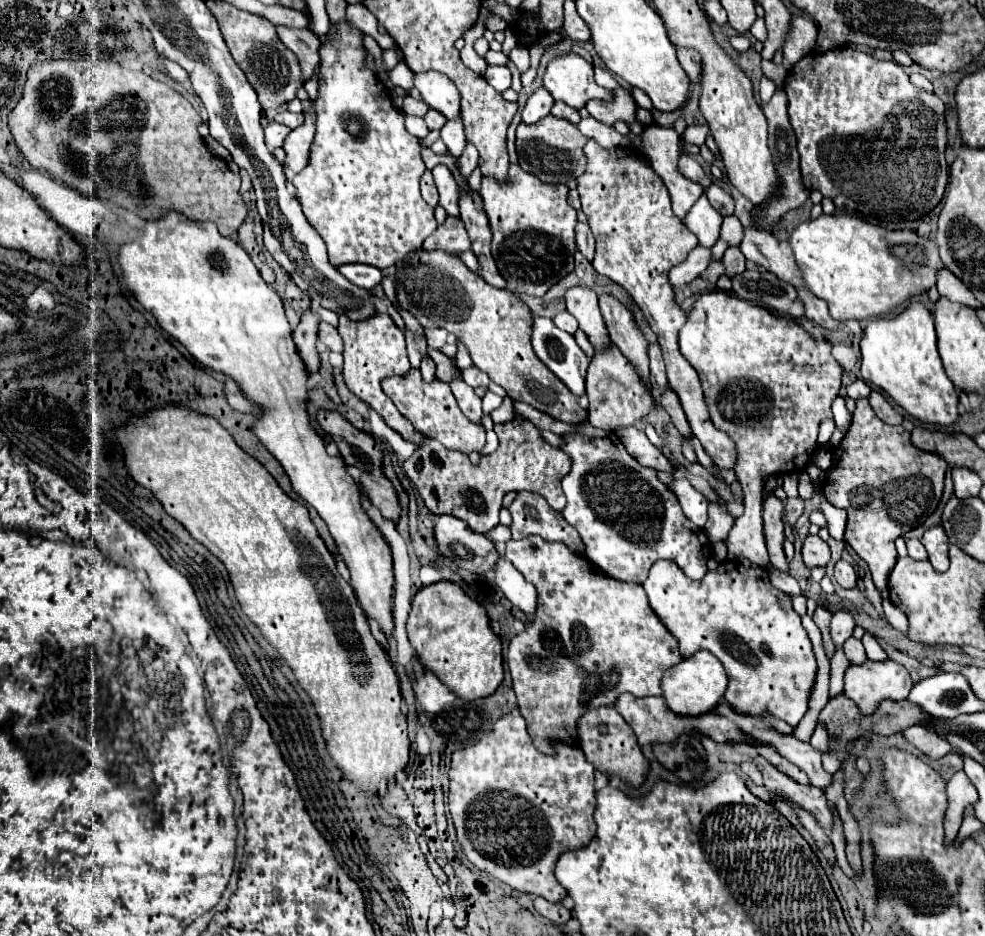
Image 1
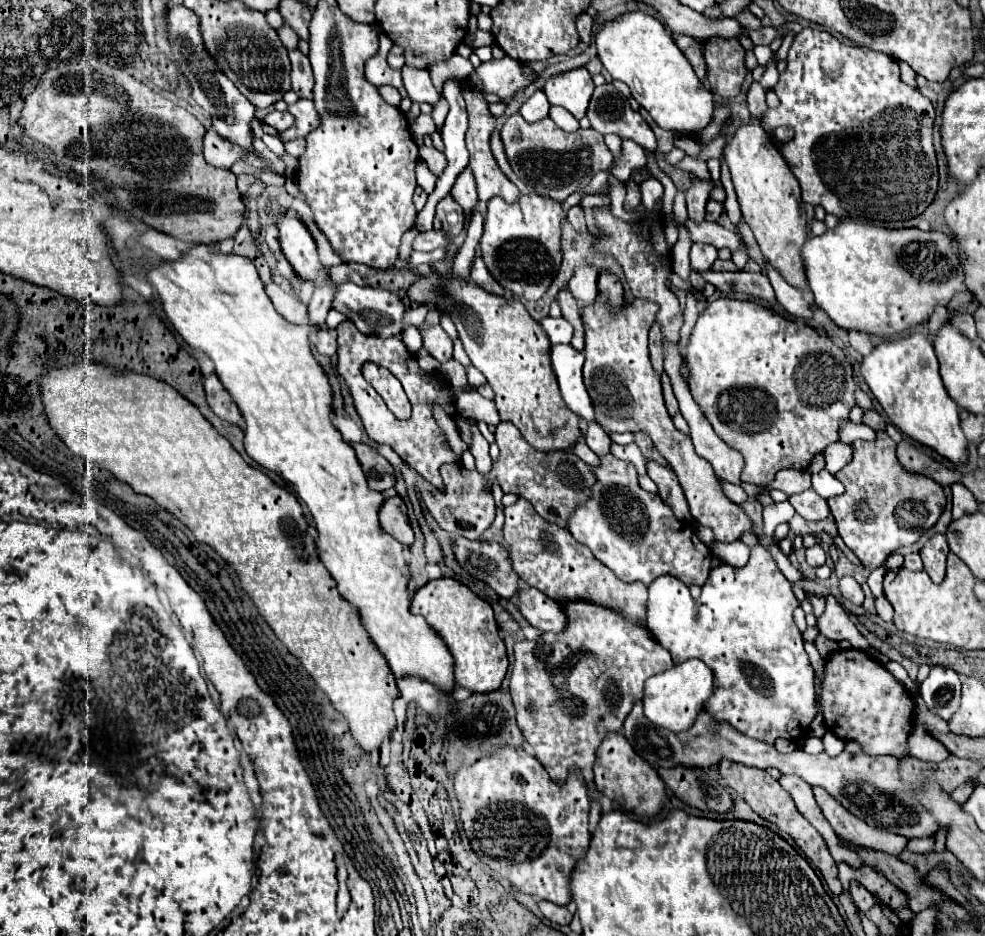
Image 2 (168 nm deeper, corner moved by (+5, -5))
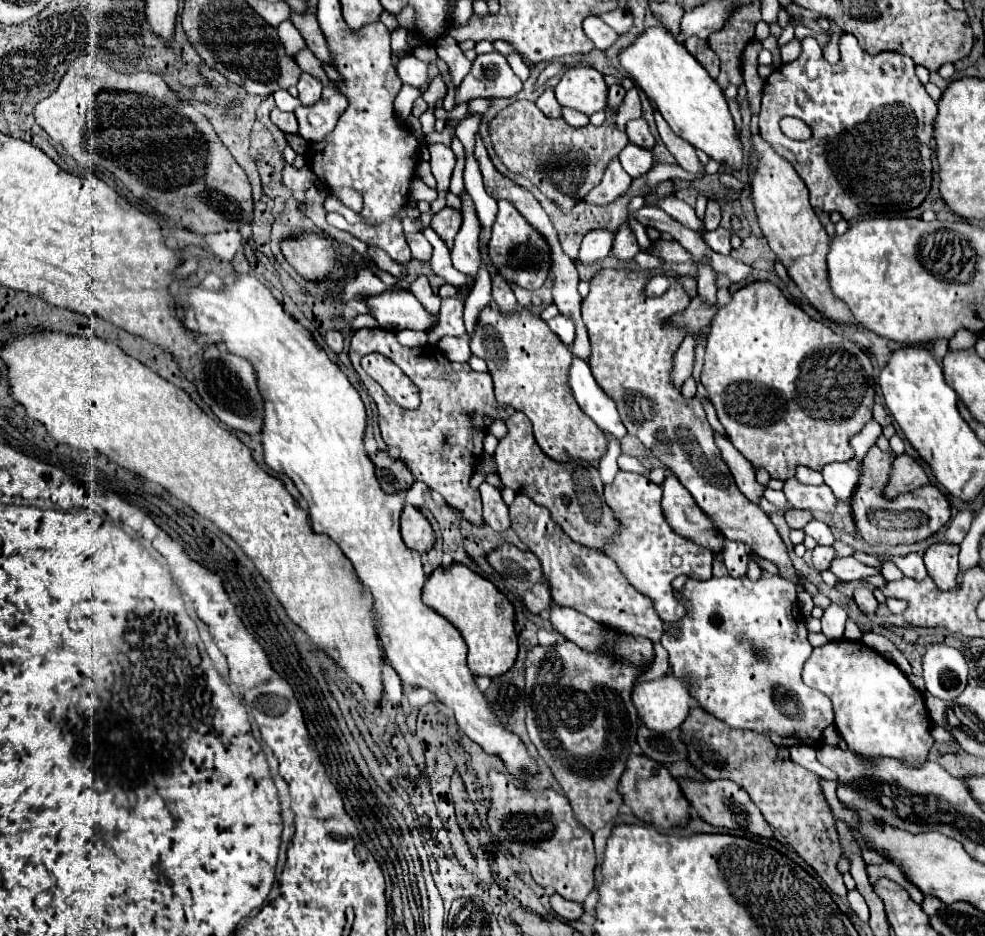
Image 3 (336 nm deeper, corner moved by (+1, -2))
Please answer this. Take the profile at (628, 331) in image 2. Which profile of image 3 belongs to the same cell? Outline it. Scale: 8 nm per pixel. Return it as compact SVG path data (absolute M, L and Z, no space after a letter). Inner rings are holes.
M601 269L591 279L591 291L583 299L581 311L583 311L583 323L587 325L589 339L591 339L589 367L591 367L593 377L597 379L597 383L605 391L605 395L609 395L615 401L617 411L619 411L621 421L627 427L627 431L631 435L639 437L643 441L643 445L649 447L653 451L653 455L675 473L675 477L681 481L681 485L693 495L695 503L711 519L713 527L723 537L727 537L731 541L741 541L741 543L749 545L759 557L773 561L781 569L781 577L799 585L799 577L797 577L799 573L793 569L781 537L777 541L777 531L775 531L769 515L765 511L761 511L759 505L745 499L745 495L741 495L741 491L737 491L737 485L733 483L733 477L731 477L727 465L723 463L719 449L713 443L713 429L705 419L705 411L703 411L701 403L697 399L687 403L681 397L681 393L677 389L673 389L673 385L669 381L671 359L673 359L673 353L677 351L679 343L683 341L683 333L677 329L665 331L663 319L671 317L677 311L683 311L689 305L687 293L683 291L681 285L673 285L661 297L645 297L643 295L645 285L647 285L647 279L631 269L619 269L619 271L617 269Z

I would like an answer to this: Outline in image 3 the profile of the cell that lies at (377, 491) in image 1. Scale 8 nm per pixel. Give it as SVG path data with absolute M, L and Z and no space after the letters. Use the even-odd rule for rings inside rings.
M405 505L401 513L401 537L409 549L427 553L433 547L435 535L429 521L413 505Z

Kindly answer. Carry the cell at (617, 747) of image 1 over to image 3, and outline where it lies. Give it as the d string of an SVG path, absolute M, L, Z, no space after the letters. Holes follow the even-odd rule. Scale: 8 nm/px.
M629 755L617 789L623 797L623 803L631 807L633 815L645 823L655 825L657 829L685 825L689 819L689 801L681 793L677 779L671 777L667 767L649 759L647 755Z

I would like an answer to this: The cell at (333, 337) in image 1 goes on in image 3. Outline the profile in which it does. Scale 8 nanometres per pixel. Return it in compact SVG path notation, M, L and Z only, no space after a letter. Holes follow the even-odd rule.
M327 331L327 333L325 333L325 343L327 343L329 349L333 349L337 355L339 355L341 349L343 349L343 337L341 337L339 331Z

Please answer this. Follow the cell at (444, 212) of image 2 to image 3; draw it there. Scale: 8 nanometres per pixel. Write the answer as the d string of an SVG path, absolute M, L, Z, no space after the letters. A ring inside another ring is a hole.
M445 207L439 213L433 215L431 227L437 231L437 235L445 241L447 247L453 245L453 239L461 227L461 211L453 207Z

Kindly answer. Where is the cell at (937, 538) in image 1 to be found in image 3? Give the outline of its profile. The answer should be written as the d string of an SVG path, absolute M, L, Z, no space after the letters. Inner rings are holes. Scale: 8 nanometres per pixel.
M933 543L925 551L925 567L929 571L929 577L935 581L935 585L943 591L955 589L957 581L957 553L959 547L953 547L951 543Z

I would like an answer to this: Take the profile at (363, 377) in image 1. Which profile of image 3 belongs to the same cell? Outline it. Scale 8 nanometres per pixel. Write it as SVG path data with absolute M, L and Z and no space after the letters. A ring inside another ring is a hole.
M379 327L357 329L353 333L349 359L379 409L379 427L387 447L399 449L399 459L409 465L409 471L417 481L423 481L451 507L463 511L465 519L481 525L481 499L479 493L469 487L469 479L483 453L483 417L507 419L513 413L511 407L503 409L497 405L493 397L491 375L477 373L467 363L451 363L439 349L435 351L431 347L403 347L391 331L383 331ZM373 351L393 359L393 363L397 363L419 387L421 405L417 407L417 411L403 411L399 405L391 403L385 391L381 391L381 387L377 387L377 383L373 383L369 375L365 375L365 371L361 369L361 357Z

